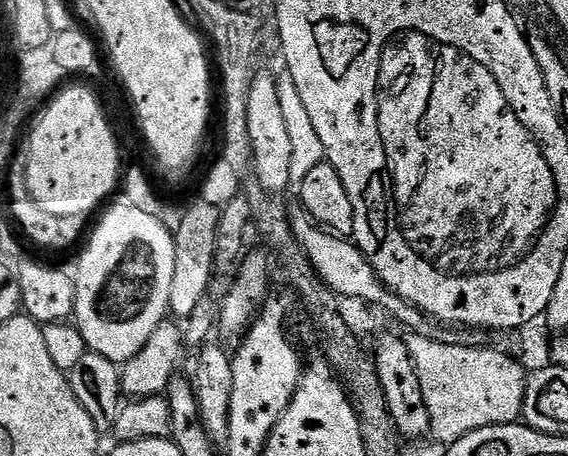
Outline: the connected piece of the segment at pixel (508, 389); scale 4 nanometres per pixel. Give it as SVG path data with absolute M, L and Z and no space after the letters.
M424 343L411 348L411 357L421 378L421 394L429 406L431 436L458 438L478 428L513 424L523 415L528 373L513 355L498 352L495 346L458 348L448 344Z

